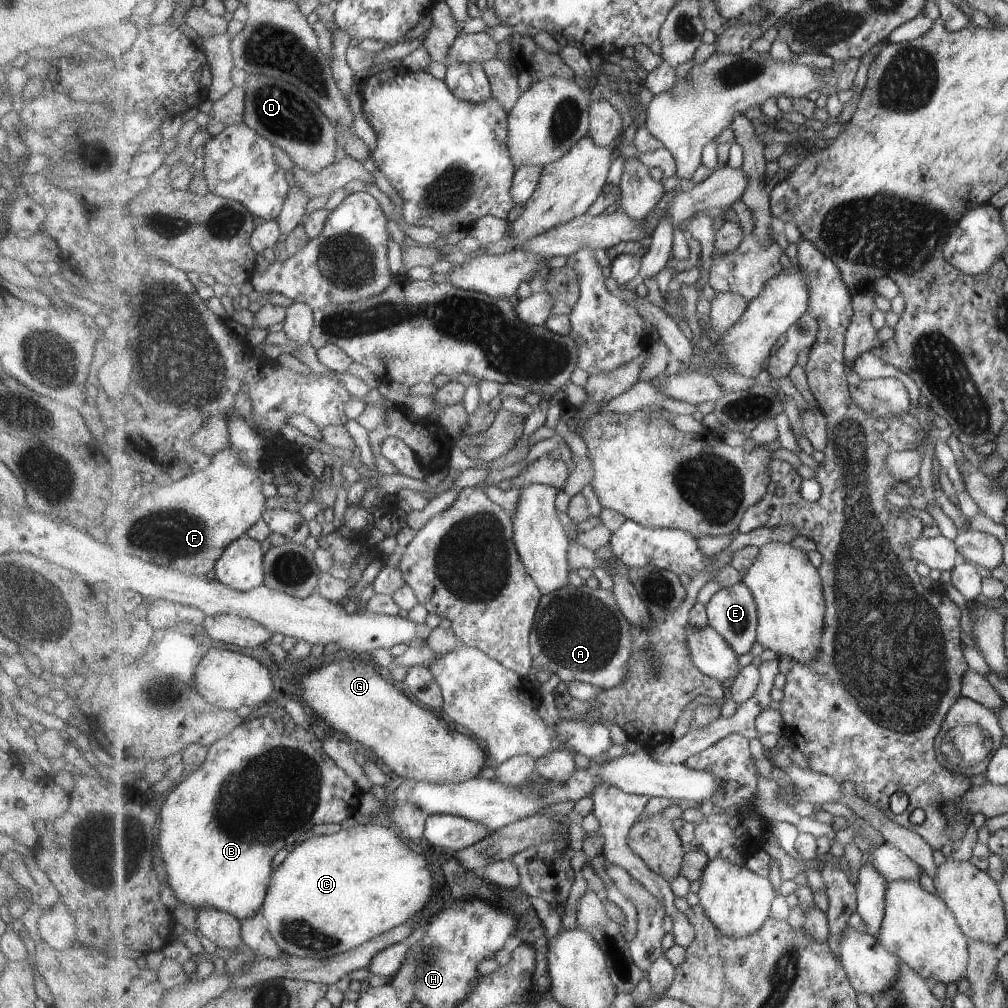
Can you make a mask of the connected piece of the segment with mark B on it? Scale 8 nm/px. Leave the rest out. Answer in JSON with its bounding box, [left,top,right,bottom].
[157,706,363,921]

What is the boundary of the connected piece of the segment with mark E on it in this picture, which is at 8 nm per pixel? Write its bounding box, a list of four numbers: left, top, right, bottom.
[706,582,758,655]

